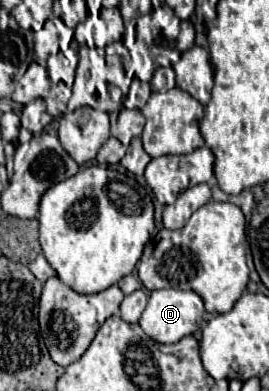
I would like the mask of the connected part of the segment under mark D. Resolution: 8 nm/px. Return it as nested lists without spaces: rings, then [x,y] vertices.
[[[154,290],[148,298],[148,306],[142,312],[140,326],[148,338],[158,344],[174,344],[180,338],[194,334],[204,322],[204,304],[196,292],[182,292],[182,290]]]

